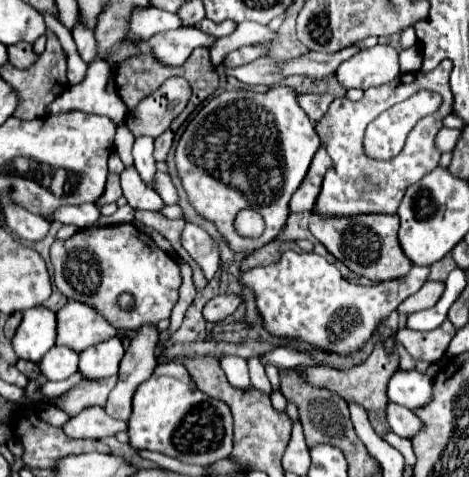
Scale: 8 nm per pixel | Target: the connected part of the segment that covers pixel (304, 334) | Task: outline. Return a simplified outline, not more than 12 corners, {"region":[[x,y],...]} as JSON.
{"region":[[284,251],[240,275],[262,327],[342,357],[428,277],[354,285]]}

